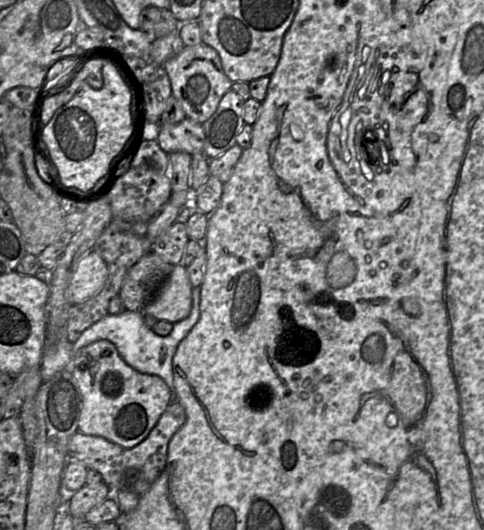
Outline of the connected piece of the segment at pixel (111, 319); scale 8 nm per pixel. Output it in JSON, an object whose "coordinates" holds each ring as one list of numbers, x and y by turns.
{"coordinates":[[200,286,192,288,192,307,185,319,173,324,172,331,167,336,159,336,149,329,143,320,143,312,125,310,121,314,107,314,102,319,87,328,73,343,74,353,99,340,112,342,123,360,136,371,143,374,157,375,164,380,171,392,171,402,177,400,174,387,173,356,179,343,187,336,200,317]]}

